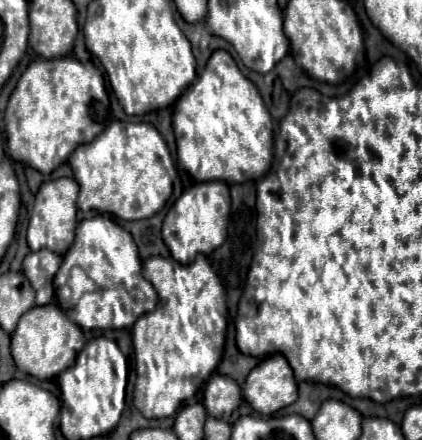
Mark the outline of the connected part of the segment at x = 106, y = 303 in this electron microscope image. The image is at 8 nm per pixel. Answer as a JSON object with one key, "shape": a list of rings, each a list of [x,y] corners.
{"shape":[[[95,216],[77,224],[75,242],[63,256],[63,264],[53,280],[57,292],[67,286],[69,270],[73,266],[81,266],[101,288],[97,296],[87,294],[87,298],[67,310],[67,316],[81,328],[131,328],[141,314],[151,312],[157,306],[157,292],[153,284],[149,284],[149,280],[145,280],[141,274],[141,258],[131,234],[109,216]]]}

